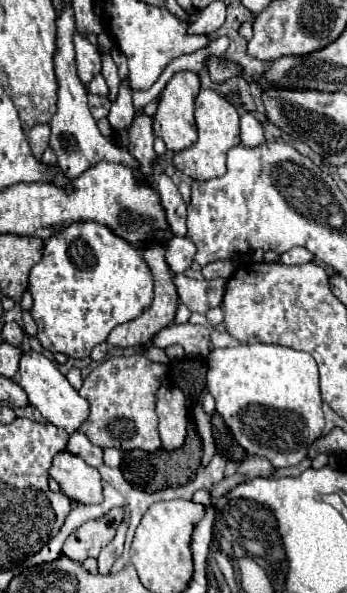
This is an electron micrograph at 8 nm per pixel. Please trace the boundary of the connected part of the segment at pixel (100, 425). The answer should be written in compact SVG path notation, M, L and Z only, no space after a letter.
M145 355L105 359L87 375L83 387L79 389L79 395L89 401L89 417L83 421L79 431L83 431L93 445L103 449L115 447L121 451L159 451L161 437L157 431L155 391L165 376L166 365L153 363Z

